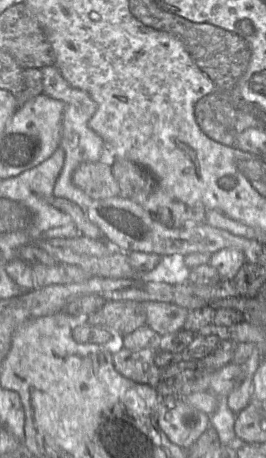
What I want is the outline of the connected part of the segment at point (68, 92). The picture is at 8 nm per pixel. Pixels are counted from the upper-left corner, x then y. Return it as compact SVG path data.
M55 65L40 69L42 72L43 93L64 103L59 147L64 151L64 164L55 183L53 195L68 199L86 210L93 201L84 191L76 187L72 176L77 167L85 162L96 162L101 156L104 141L88 125L97 110L97 104L85 91L72 87Z

